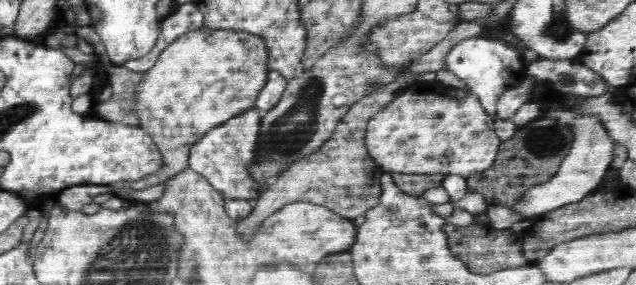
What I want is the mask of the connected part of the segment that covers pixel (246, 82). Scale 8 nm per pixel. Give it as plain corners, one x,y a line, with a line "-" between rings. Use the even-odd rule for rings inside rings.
203,26
199,30
184,34
167,46
167,49
159,55
157,62
149,70
141,73
141,82
137,84
135,100
135,113
137,113
139,126
151,135
157,149
163,155
161,170
141,180
119,180
113,184
115,190
117,188
145,190
157,184
164,184
171,177
185,170
188,167
191,147
203,138
206,132
249,108
256,108
255,100
265,86
267,74
270,72
267,62
267,43
261,37
245,32
213,30

